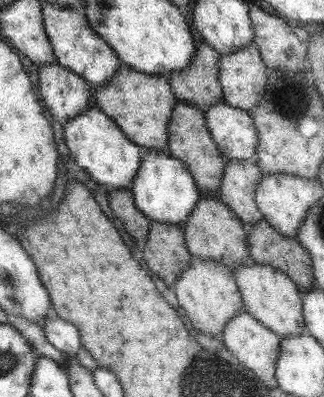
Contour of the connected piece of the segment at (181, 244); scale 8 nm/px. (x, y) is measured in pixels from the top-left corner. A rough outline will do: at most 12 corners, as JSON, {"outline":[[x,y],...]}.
{"outline":[[149,222],[144,261],[172,289],[190,264],[185,234]]}

